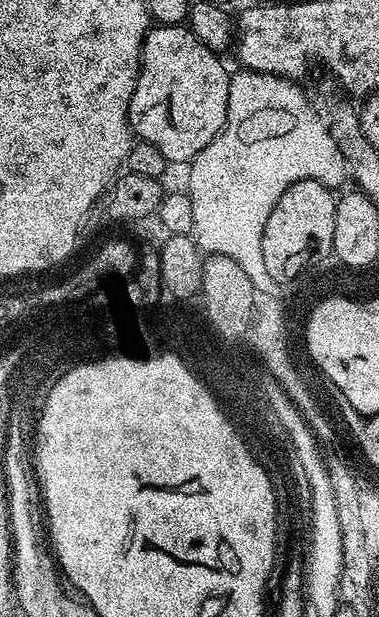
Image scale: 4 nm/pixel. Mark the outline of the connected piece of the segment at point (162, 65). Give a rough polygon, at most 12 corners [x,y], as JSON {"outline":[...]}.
{"outline":[[185,24],[142,44],[130,128],[167,163],[226,125],[231,74]]}

